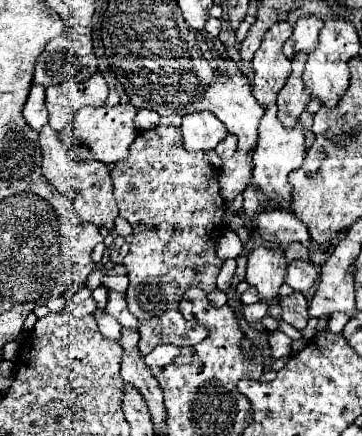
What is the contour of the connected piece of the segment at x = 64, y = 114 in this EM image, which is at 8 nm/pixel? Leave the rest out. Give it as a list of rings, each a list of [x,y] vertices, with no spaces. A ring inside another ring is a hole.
[[[94,73],[82,83],[60,83],[46,87],[46,109],[50,113],[50,127],[54,131],[66,129],[80,107],[100,107],[106,103],[106,97],[108,85],[100,73]]]

